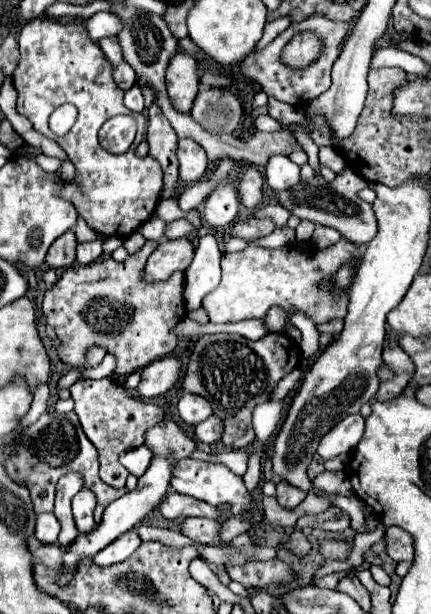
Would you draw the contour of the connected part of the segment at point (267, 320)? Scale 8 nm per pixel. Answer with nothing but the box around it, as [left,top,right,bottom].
[264,307,286,331]

